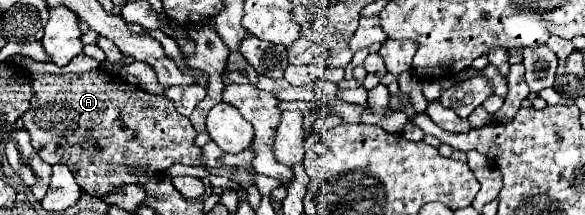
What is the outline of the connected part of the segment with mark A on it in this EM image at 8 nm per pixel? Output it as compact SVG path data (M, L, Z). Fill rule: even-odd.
M92 69L80 75L32 75L30 83L34 89L34 97L30 109L22 115L22 119L26 131L32 137L32 147L46 163L68 165L82 191L94 197L104 197L124 183L134 183L134 179L124 171L126 167L144 167L150 175L160 175L174 163L202 161L202 149L194 145L198 133L194 131L190 119L174 111L170 99L146 93L136 85L126 83L116 73Z

